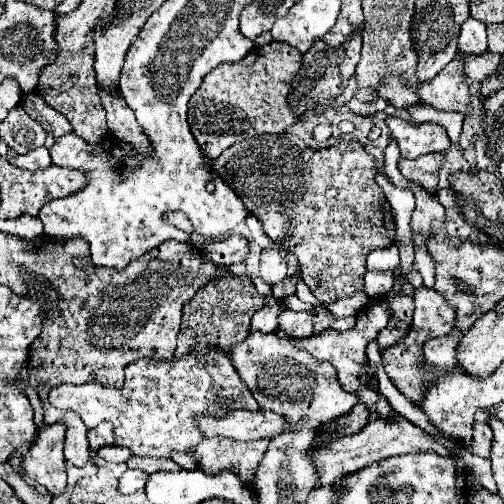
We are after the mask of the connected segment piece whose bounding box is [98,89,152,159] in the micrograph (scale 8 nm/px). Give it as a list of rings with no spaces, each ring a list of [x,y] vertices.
[[[104,89],[98,91],[102,97],[102,107],[108,115],[108,131],[112,137],[120,139],[122,143],[132,145],[142,159],[152,155],[152,141],[144,135],[144,129],[138,127],[134,111],[124,103],[122,97],[112,97]]]

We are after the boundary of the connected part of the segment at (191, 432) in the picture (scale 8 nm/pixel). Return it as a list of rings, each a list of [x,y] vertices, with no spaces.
[[[194,345],[184,357],[172,357],[164,363],[140,359],[128,365],[122,389],[102,389],[98,383],[58,385],[48,395],[50,405],[70,409],[82,417],[88,429],[103,421],[112,421],[118,447],[126,447],[140,457],[170,457],[172,453],[190,453],[204,439],[196,427],[196,417],[220,417],[228,411],[258,411],[258,403],[238,377],[230,357],[216,345]]]

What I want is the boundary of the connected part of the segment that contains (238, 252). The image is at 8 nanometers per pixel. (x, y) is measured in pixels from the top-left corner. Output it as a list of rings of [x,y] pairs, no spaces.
[[[230,235],[230,237],[224,237],[216,243],[206,245],[202,251],[204,251],[208,261],[212,261],[216,265],[222,265],[222,267],[230,267],[234,263],[246,261],[246,255],[250,253],[250,247],[246,245],[244,237]]]

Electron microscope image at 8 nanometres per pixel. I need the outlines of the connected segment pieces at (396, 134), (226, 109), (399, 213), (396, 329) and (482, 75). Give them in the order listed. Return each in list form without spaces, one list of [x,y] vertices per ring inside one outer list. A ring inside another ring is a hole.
[[[386,117],[386,125],[392,131],[392,137],[398,141],[400,153],[402,153],[404,159],[418,159],[420,155],[426,155],[426,153],[440,153],[440,151],[446,151],[452,145],[446,129],[442,125],[434,125],[434,123],[412,125],[410,121],[406,121],[402,117]]]
[[[268,43],[254,47],[240,63],[224,63],[212,69],[200,89],[190,99],[188,121],[204,155],[216,159],[224,149],[238,141],[262,133],[284,133],[298,119],[288,103],[288,93],[302,55],[286,43]]]
[[[376,175],[376,183],[382,187],[386,199],[392,205],[394,215],[394,227],[396,227],[396,239],[410,239],[410,217],[414,211],[414,193],[410,189],[398,189],[386,181],[384,175]]]
[[[404,321],[400,323],[388,323],[388,327],[384,327],[384,331],[380,331],[380,335],[376,337],[376,343],[380,347],[380,351],[384,351],[386,347],[394,345],[402,335],[406,335],[408,325]]]
[[[486,51],[484,55],[480,57],[468,57],[464,61],[464,69],[466,69],[466,75],[472,79],[472,81],[484,81],[488,79],[490,75],[496,75],[496,71],[500,71],[500,55],[496,53],[490,53]]]

